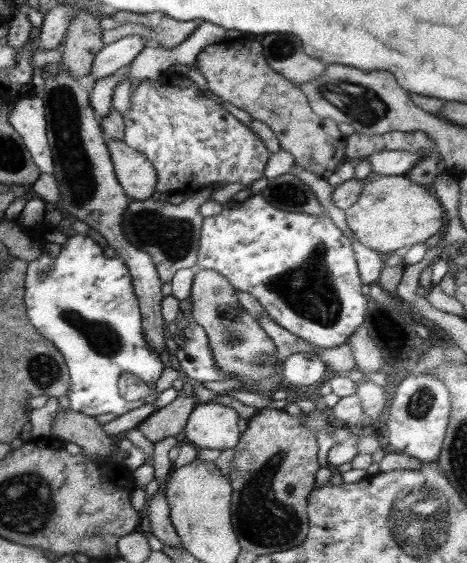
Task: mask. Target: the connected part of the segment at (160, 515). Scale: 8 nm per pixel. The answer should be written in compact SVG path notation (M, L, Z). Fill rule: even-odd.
M160 489L152 496L146 508L153 534L164 545L182 547L178 534L171 524L165 491Z

